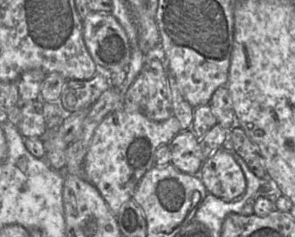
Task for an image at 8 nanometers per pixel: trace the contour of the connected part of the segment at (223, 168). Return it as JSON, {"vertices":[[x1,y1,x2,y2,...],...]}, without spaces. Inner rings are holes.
{"vertices":[[220,148,203,161,199,171,208,193,231,202,246,190,246,178,233,155,225,148]]}

